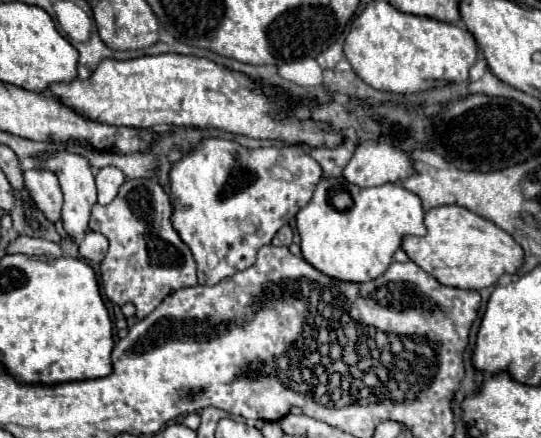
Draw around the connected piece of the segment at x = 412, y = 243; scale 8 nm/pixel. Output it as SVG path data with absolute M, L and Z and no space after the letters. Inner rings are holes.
M433 207L425 213L425 227L427 233L423 237L405 235L401 249L441 285L457 289L483 289L495 285L505 273L517 273L517 269L523 265L523 249L513 241L513 237L467 207Z

